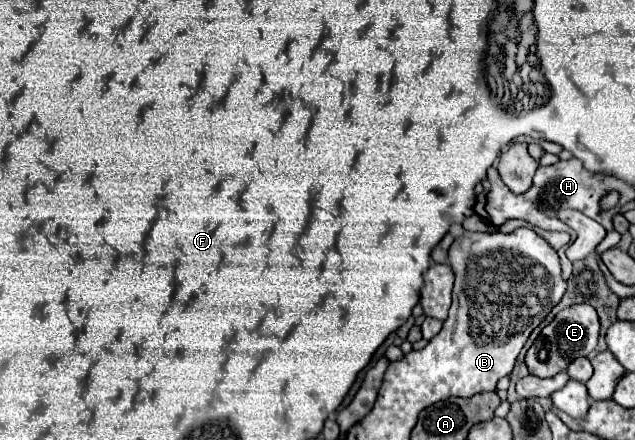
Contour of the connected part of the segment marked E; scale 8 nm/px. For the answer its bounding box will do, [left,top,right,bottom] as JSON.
[525,304,599,378]

